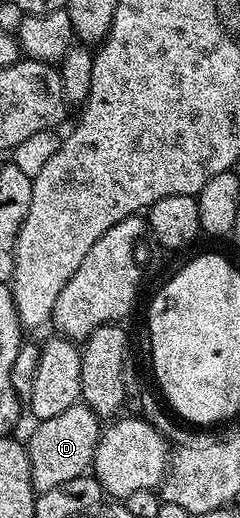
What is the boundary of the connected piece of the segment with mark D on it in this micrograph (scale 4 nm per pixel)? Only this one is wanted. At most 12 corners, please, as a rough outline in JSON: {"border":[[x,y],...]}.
{"border":[[78,403],[27,440],[37,493],[90,472],[103,425]]}

